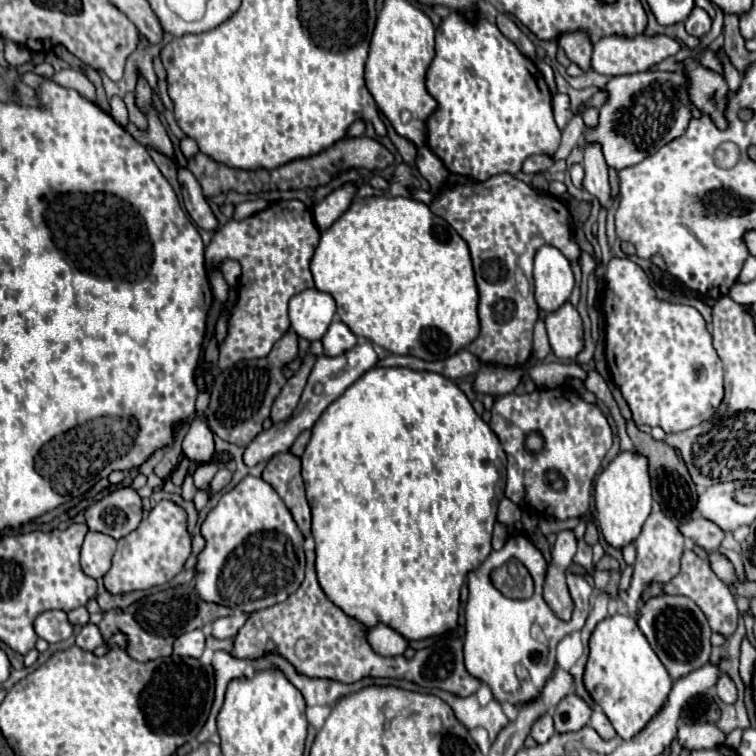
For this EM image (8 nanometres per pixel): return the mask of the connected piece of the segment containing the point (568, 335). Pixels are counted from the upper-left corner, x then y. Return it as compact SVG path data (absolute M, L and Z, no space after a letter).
M570 302L546 316L546 330L552 352L560 360L576 360L578 354L584 350L582 318Z

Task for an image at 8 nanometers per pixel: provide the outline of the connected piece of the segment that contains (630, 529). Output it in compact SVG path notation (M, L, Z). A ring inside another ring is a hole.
M638 452L616 454L616 458L596 478L594 504L598 512L596 518L600 522L600 530L606 542L618 550L632 544L636 536L640 536L642 526L652 512L652 488L650 488L650 476L648 476L648 460L640 456Z

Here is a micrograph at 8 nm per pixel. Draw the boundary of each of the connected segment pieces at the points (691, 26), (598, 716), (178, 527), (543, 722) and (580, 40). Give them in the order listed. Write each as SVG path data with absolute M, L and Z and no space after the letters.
M698 6L690 12L690 16L686 20L686 32L692 34L692 36L696 36L696 38L700 38L706 32L710 32L710 26L712 26L710 16L702 8L698 8Z
M594 712L592 718L590 718L590 726L592 726L604 740L610 740L610 738L616 736L616 732L614 732L614 728L612 728L612 724L610 724L610 720L606 718L604 712Z
M162 500L150 510L148 518L144 518L134 532L118 540L112 568L104 576L104 588L116 596L162 586L170 582L178 572L182 572L182 566L188 560L190 552L192 542L186 532L186 512L180 506Z
M544 714L544 716L532 726L530 736L532 736L538 744L544 744L554 732L556 732L556 730L554 730L554 724L552 724L552 716L550 716L550 714Z
M572 32L558 38L558 46L566 52L566 56L576 62L584 72L590 70L590 56L592 56L592 42L584 32Z

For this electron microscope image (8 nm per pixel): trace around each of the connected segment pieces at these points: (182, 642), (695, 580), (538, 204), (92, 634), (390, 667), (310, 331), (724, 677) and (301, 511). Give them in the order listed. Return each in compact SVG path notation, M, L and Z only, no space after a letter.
M192 630L186 632L184 636L180 636L174 644L174 654L178 656L192 656L192 658L200 658L204 652L204 640L206 636L202 634L202 630Z
M686 550L684 556L682 556L682 570L676 578L672 578L666 586L650 586L644 594L642 594L642 600L650 598L650 596L656 596L656 594L684 594L688 598L692 598L700 608L702 612L706 614L710 626L714 632L720 632L724 634L726 638L736 630L736 624L738 624L738 608L736 608L736 602L734 602L734 596L730 594L728 586L712 572L712 568L708 568L708 562L702 560L700 556L696 556L692 550Z
M426 146L418 148L416 166L428 180L430 192L434 194L430 210L444 218L462 236L472 254L476 286L480 294L480 334L468 346L468 350L486 364L502 364L514 368L522 366L532 354L532 330L538 320L538 306L534 302L532 290L528 298L520 296L514 272L518 268L524 270L528 282L532 284L534 256L538 248L546 244L558 248L570 262L580 262L582 250L572 238L568 208L554 196L536 192L510 174L498 174L480 184L448 184L450 172Z
M94 624L82 626L82 630L76 634L76 646L84 648L84 650L94 650L100 644L102 644L102 634L100 634L98 626L94 626Z
M306 548L306 578L300 588L288 596L288 600L270 606L266 610L248 616L244 628L234 636L232 656L240 660L258 660L268 654L266 644L274 644L274 654L284 656L296 672L312 678L336 680L352 684L362 678L396 678L408 680L422 688L438 688L456 696L474 694L482 682L470 676L464 668L462 640L442 638L436 644L418 650L410 660L404 656L380 656L368 644L368 628L356 618L346 616L336 604L332 604L316 580L314 550Z
M310 288L290 300L288 312L294 332L300 338L314 342L314 340L322 340L324 332L328 330L336 312L336 302L330 294Z
M720 674L720 680L716 682L716 692L718 692L718 696L724 700L724 702L728 702L728 704L732 704L732 702L736 702L736 686L734 686L734 682L730 680L730 676L728 674Z
M290 452L276 454L270 458L262 472L262 478L280 494L288 510L292 512L300 532L310 536L310 506L304 494L304 482L300 476L300 458Z

